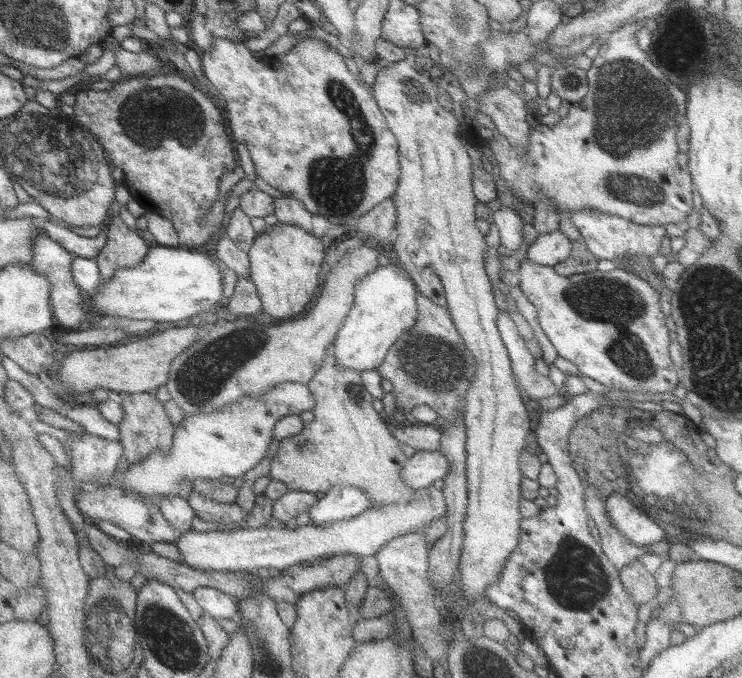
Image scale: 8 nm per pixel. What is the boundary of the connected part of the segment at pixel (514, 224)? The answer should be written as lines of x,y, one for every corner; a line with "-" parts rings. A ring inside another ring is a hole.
497,207
491,211
489,221
493,222
498,230
500,240
498,246
504,246
510,250
509,254
512,254
522,242
524,222
521,222
519,214
513,207

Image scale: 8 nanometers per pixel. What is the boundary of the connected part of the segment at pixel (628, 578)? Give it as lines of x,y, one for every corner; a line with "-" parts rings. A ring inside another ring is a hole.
637,559
625,565
618,572
618,578
637,608
657,598
656,594
660,588
655,583
652,574
649,574

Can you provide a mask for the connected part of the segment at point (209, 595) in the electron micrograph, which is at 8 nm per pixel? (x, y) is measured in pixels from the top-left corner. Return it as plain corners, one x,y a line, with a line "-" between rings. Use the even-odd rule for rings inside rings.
207,587
196,588
191,594
195,602
217,621
221,618
236,619
238,616
238,606
232,596

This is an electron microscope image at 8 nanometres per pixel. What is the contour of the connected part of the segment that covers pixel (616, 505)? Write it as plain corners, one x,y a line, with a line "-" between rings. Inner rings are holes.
617,494
609,495
605,499
605,515
619,535
646,552
651,544
669,541
665,535
667,532
644,510
637,508
630,498

